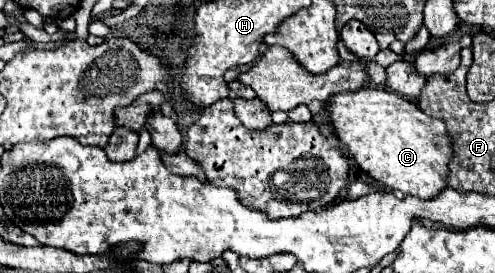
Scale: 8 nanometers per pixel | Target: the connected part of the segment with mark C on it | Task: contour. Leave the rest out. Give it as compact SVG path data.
M363 88L329 98L329 114L337 136L347 144L363 172L405 196L433 198L447 188L453 144L443 120L427 116L417 104L383 88Z

